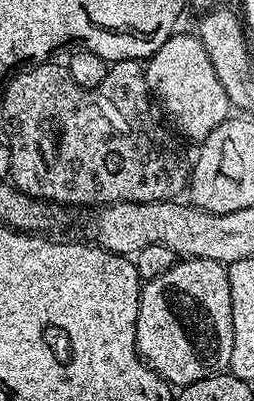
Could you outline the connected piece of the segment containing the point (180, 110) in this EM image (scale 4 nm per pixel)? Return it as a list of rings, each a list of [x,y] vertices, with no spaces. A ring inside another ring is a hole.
[[[172,34],[166,42],[152,54],[146,61],[145,71],[147,73],[147,91],[153,97],[154,103],[163,107],[163,112],[175,123],[175,128],[183,136],[188,136],[194,142],[201,142],[208,134],[216,128],[223,120],[228,119],[229,110],[233,105],[225,90],[218,81],[217,73],[213,70],[213,63],[209,62],[209,56],[205,52],[205,46],[199,41],[195,34],[190,36],[179,36]]]

